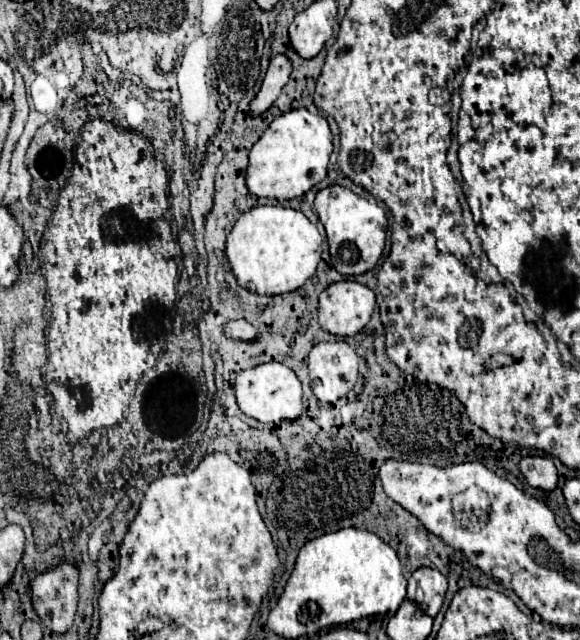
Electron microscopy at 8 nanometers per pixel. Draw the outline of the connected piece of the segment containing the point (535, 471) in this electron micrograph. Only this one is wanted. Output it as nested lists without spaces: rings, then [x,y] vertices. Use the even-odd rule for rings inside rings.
[[[524,457],[520,461],[520,471],[536,489],[554,491],[558,485],[558,471],[550,457]]]

